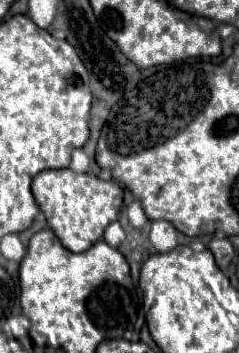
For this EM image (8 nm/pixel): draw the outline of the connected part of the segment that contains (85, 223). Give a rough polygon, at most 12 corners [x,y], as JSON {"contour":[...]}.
{"contour":[[69,168],[39,172],[31,190],[71,252],[117,220],[123,190]]}

